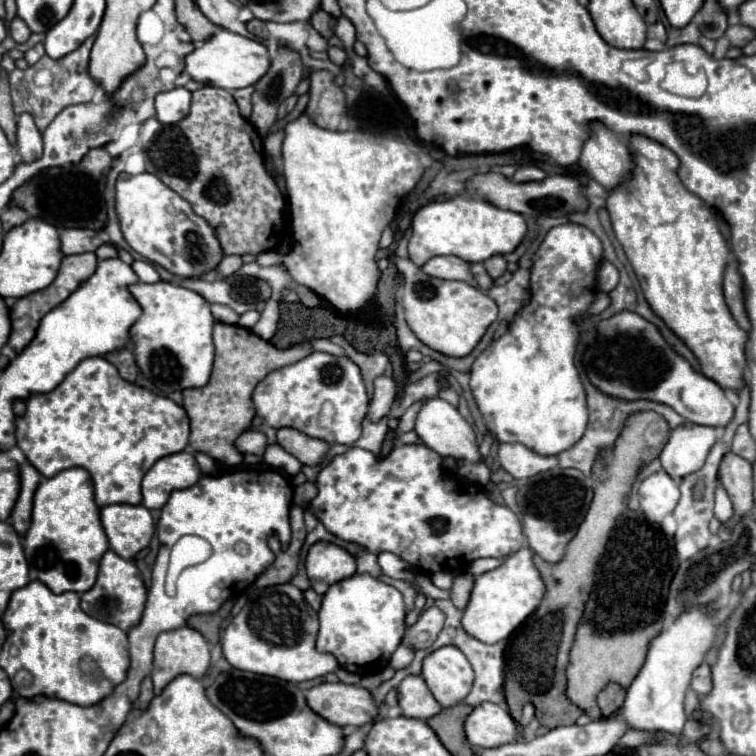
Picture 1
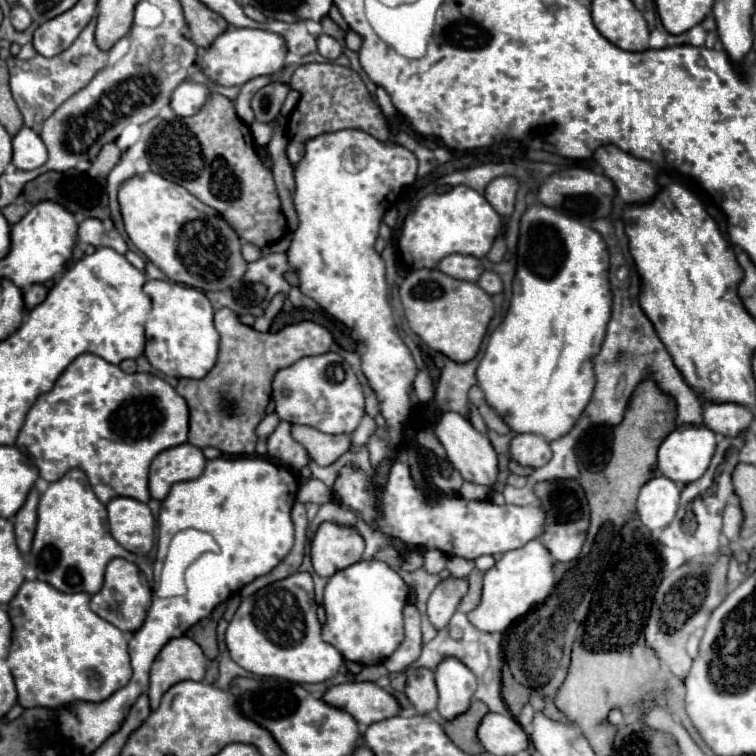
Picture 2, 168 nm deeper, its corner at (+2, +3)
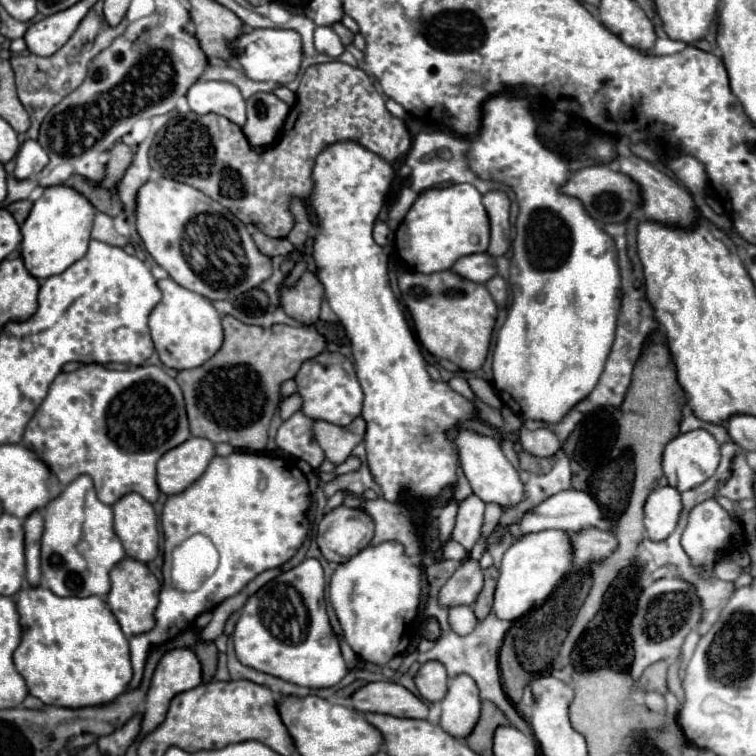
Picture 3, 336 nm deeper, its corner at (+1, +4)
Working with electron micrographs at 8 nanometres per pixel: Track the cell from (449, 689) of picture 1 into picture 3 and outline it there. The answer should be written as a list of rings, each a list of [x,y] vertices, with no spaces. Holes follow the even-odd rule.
[[[457,676],[449,680],[449,692],[441,702],[441,728],[453,738],[467,738],[481,714],[479,688],[471,676]]]

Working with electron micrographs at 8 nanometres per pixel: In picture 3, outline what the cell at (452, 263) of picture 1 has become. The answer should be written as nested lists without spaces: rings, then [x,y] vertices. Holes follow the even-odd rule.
[[[469,254],[459,258],[453,264],[453,272],[457,272],[459,276],[473,280],[473,282],[487,282],[497,274],[497,266],[495,266],[495,258],[491,258],[489,254]]]

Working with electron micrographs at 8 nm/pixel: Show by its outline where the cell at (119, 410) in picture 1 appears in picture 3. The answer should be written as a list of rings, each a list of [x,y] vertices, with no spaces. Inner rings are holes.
[[[99,364],[83,366],[75,372],[61,372],[35,416],[25,428],[23,444],[33,450],[59,478],[63,486],[71,484],[81,474],[89,474],[95,482],[97,496],[103,504],[115,504],[129,492],[141,494],[147,502],[159,498],[155,478],[157,460],[171,448],[191,436],[183,394],[179,384],[161,366],[137,366],[133,370],[107,370]]]

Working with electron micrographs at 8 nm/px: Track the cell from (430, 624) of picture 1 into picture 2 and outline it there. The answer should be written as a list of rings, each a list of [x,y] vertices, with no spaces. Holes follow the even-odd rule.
[[[454,577],[440,581],[438,587],[432,591],[432,595],[428,599],[426,613],[428,613],[428,619],[436,631],[446,627],[446,623],[450,621],[450,617],[458,609],[458,603],[466,591],[468,591],[466,579],[454,579]]]

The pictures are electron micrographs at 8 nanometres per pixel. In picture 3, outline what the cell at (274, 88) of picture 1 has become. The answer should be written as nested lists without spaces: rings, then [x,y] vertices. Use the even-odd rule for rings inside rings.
[[[257,92],[247,100],[247,122],[243,132],[251,146],[269,146],[277,138],[289,106],[275,94]]]

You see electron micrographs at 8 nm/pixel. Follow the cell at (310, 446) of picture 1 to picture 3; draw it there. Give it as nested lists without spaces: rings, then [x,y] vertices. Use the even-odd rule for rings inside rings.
[[[355,418],[349,426],[335,426],[331,422],[317,420],[315,422],[315,438],[325,452],[325,458],[333,464],[341,464],[347,460],[351,450],[365,436],[365,420]]]

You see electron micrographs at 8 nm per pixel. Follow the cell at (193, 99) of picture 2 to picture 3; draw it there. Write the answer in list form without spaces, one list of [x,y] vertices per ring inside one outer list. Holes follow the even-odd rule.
[[[197,80],[189,92],[187,100],[193,112],[197,114],[219,114],[235,122],[237,126],[243,126],[245,116],[245,98],[241,96],[239,88],[231,82],[207,82]]]

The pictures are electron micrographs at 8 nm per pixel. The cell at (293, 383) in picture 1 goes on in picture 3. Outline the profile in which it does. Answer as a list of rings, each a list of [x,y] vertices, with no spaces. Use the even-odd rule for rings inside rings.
[[[323,352],[317,358],[305,362],[295,376],[299,384],[299,394],[303,396],[303,412],[313,420],[325,420],[331,424],[347,426],[353,418],[361,414],[363,390],[355,376],[353,362],[339,352]]]

